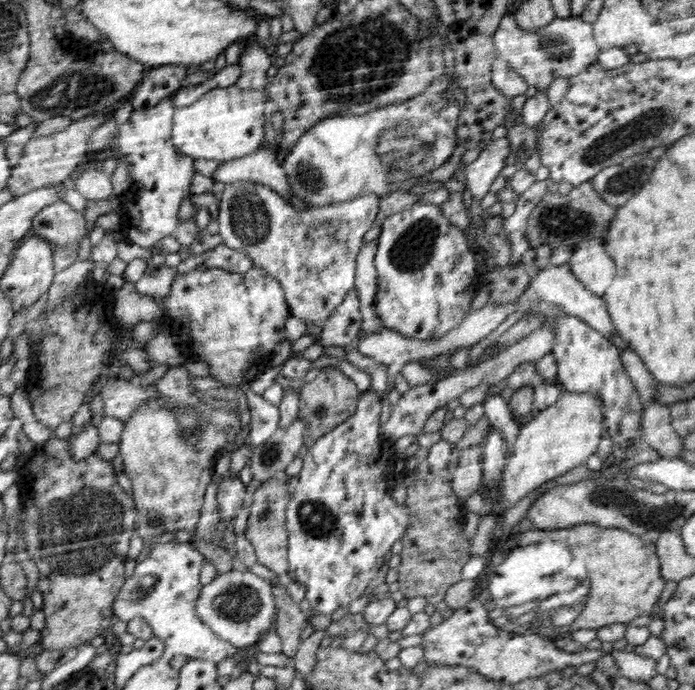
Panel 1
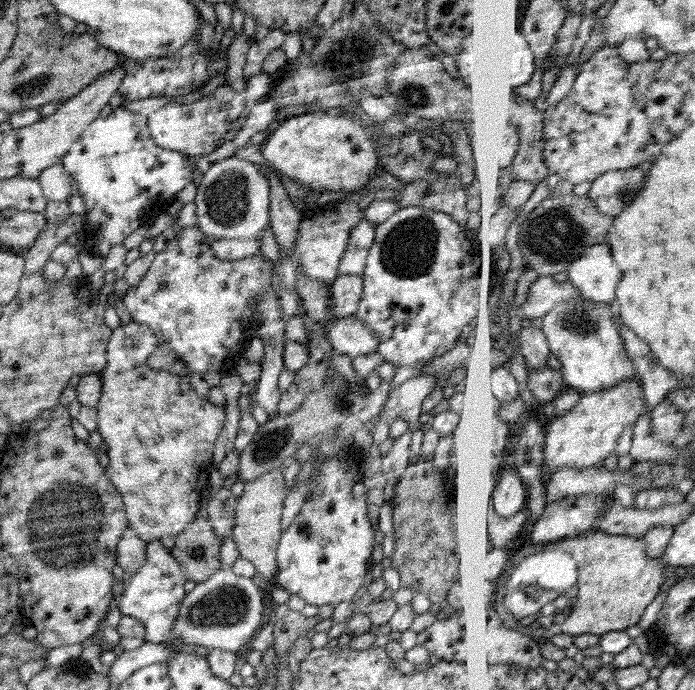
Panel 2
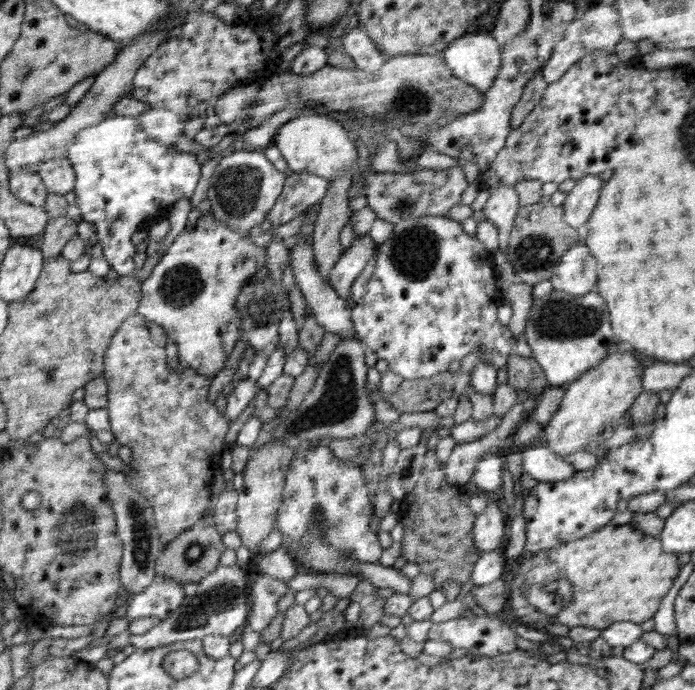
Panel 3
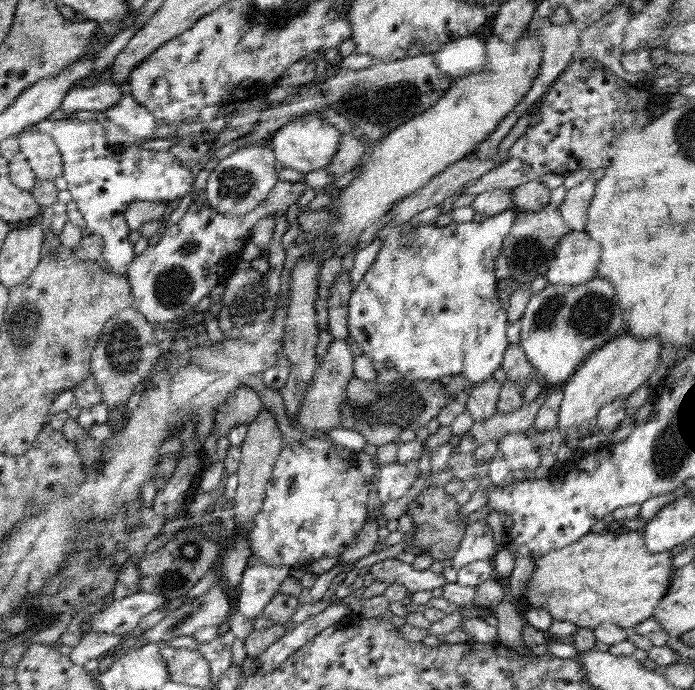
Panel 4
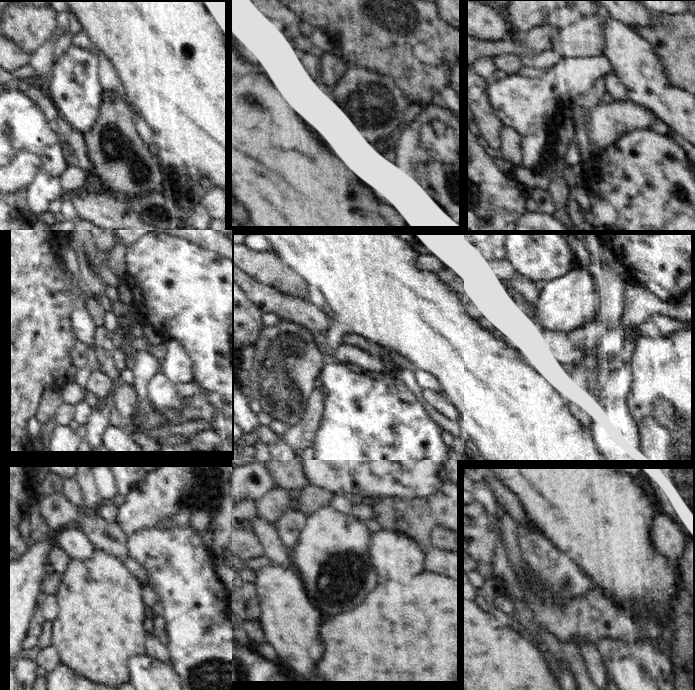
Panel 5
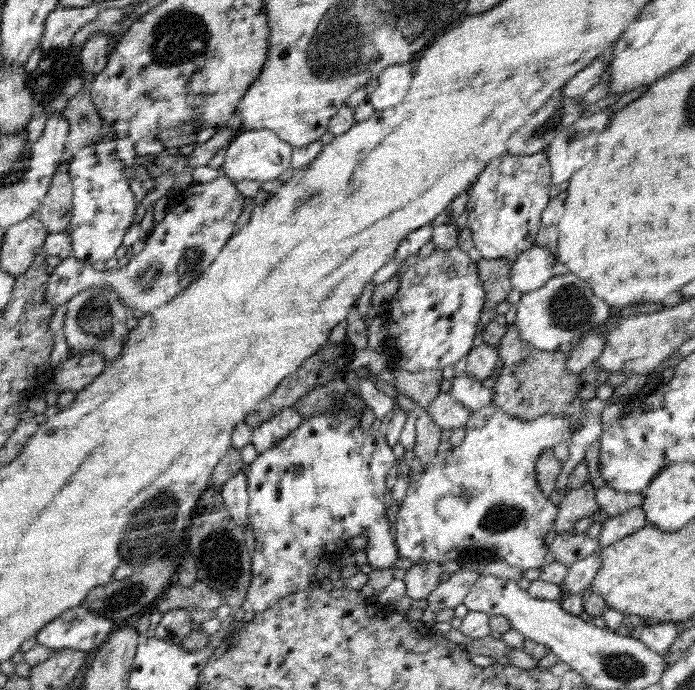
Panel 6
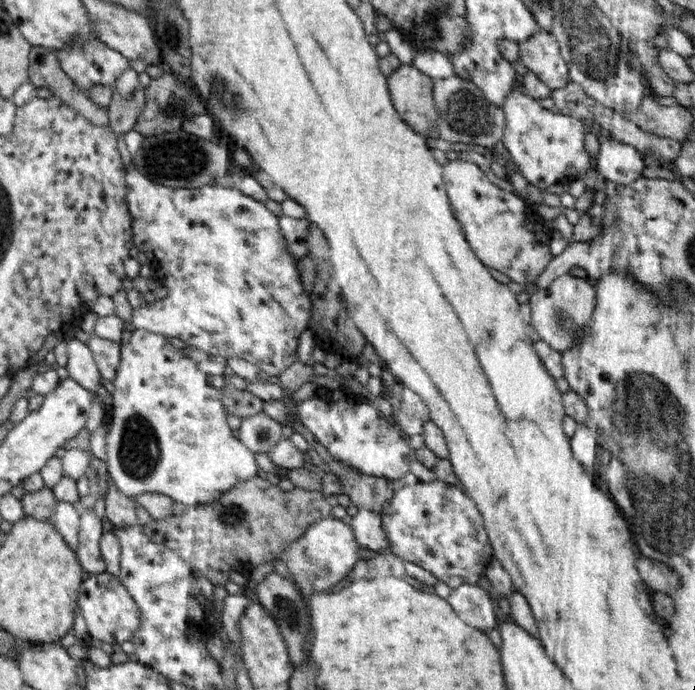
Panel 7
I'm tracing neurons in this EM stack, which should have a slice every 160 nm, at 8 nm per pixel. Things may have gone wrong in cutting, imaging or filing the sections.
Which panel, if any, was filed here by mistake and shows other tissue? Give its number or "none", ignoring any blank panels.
none

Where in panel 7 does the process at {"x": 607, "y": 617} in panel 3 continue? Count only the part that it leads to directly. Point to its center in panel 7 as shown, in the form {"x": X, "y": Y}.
{"x": 32, "y": 584}

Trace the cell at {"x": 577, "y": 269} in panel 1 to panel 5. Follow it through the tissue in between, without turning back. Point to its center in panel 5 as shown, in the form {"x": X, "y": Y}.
{"x": 400, "y": 559}

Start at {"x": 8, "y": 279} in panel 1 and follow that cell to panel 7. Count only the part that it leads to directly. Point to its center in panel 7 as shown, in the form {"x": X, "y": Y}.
{"x": 541, "y": 57}

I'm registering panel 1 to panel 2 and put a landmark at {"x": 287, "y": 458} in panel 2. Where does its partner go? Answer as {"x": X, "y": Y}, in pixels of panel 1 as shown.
{"x": 300, "y": 451}

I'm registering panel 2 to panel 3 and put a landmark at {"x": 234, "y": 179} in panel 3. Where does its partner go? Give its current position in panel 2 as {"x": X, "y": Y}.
{"x": 220, "y": 178}

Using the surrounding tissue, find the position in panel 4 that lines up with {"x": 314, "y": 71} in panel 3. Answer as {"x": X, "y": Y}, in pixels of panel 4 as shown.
{"x": 327, "y": 73}

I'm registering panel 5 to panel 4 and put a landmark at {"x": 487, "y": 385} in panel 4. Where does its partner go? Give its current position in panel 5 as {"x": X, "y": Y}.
{"x": 291, "y": 476}

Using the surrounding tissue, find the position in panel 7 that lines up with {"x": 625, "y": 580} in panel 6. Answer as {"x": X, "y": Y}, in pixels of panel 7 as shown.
{"x": 40, "y": 537}

